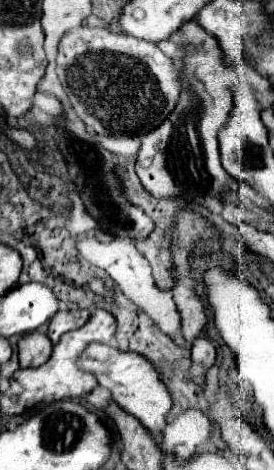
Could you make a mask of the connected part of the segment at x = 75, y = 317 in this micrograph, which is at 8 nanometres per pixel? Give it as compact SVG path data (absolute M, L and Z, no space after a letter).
M82 309L82 311L58 311L58 313L50 319L48 337L52 339L52 343L58 343L60 337L62 337L66 331L80 329L88 319L90 319L90 311L88 311L88 309Z

